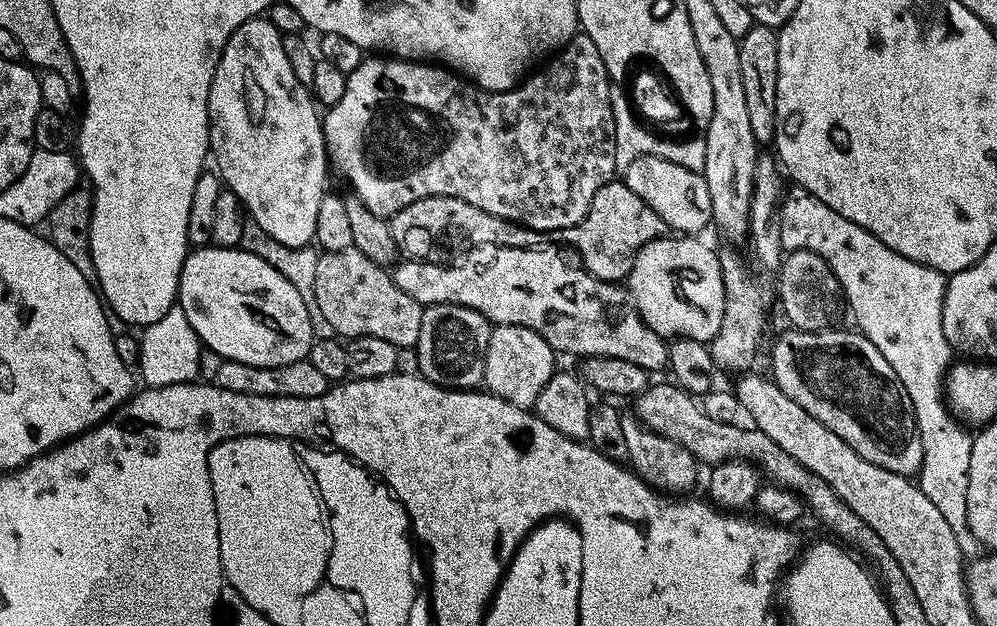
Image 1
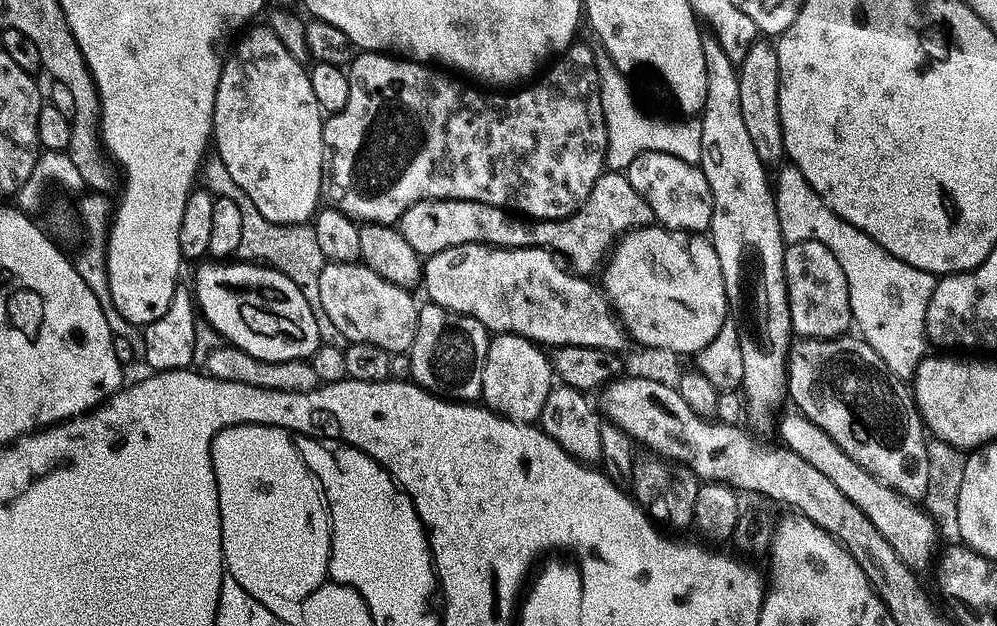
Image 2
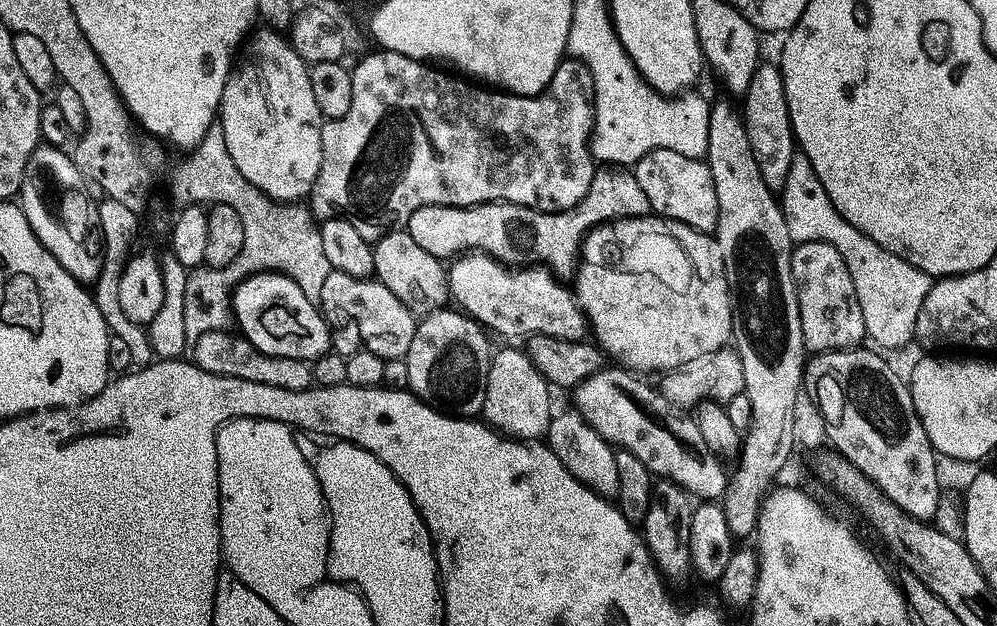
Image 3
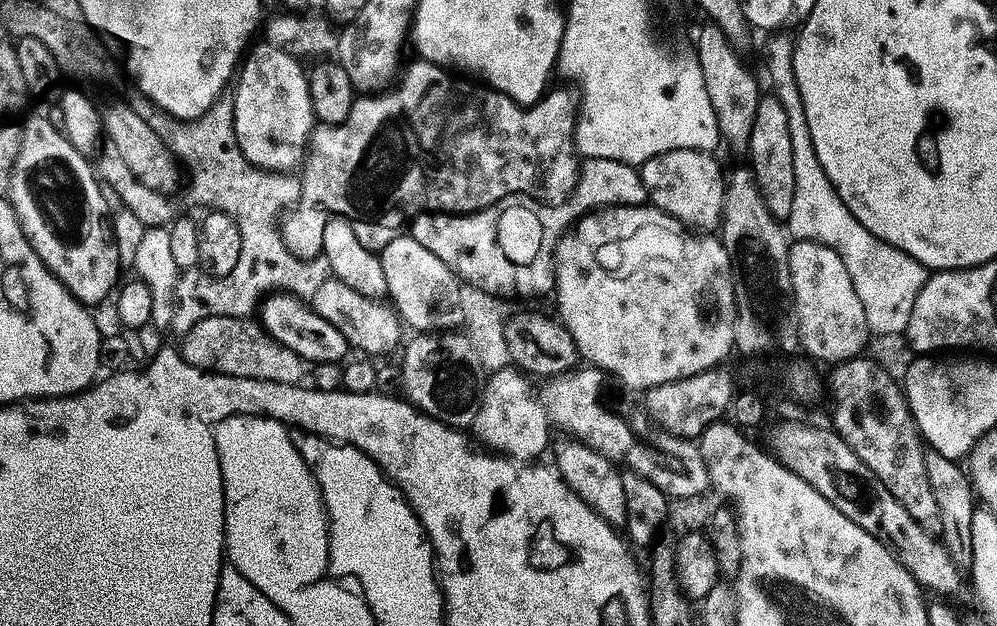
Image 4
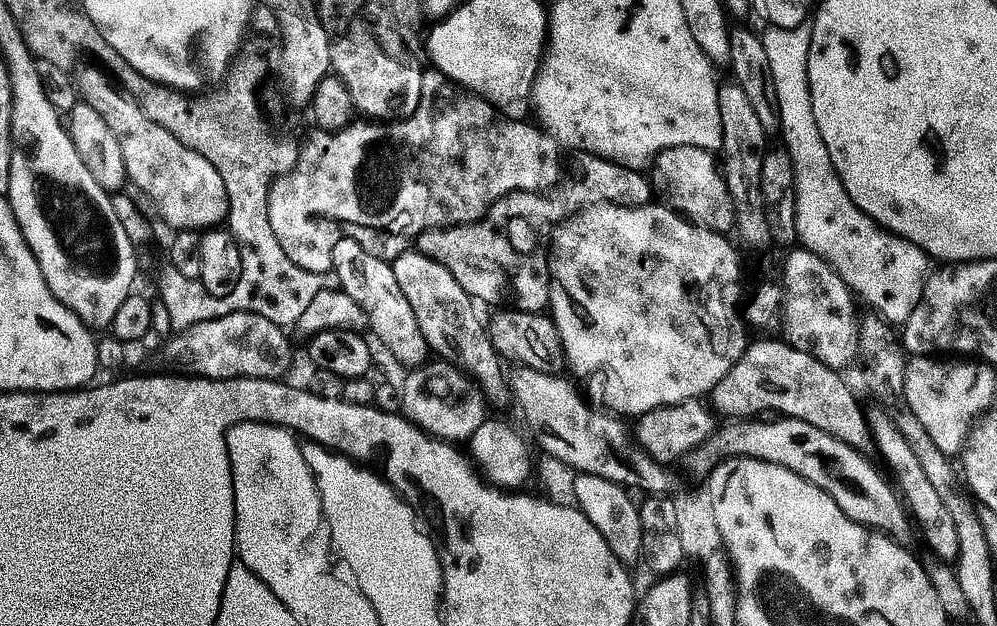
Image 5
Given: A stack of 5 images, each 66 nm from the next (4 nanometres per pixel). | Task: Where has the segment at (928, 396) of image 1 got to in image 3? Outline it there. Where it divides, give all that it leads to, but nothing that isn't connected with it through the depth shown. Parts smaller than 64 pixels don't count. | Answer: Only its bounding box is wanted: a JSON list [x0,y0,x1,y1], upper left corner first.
[782,154,933,349]

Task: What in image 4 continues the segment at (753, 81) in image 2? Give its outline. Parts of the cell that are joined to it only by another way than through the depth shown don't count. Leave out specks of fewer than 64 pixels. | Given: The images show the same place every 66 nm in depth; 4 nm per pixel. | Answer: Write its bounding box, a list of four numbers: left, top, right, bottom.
[748,94,794,222]

